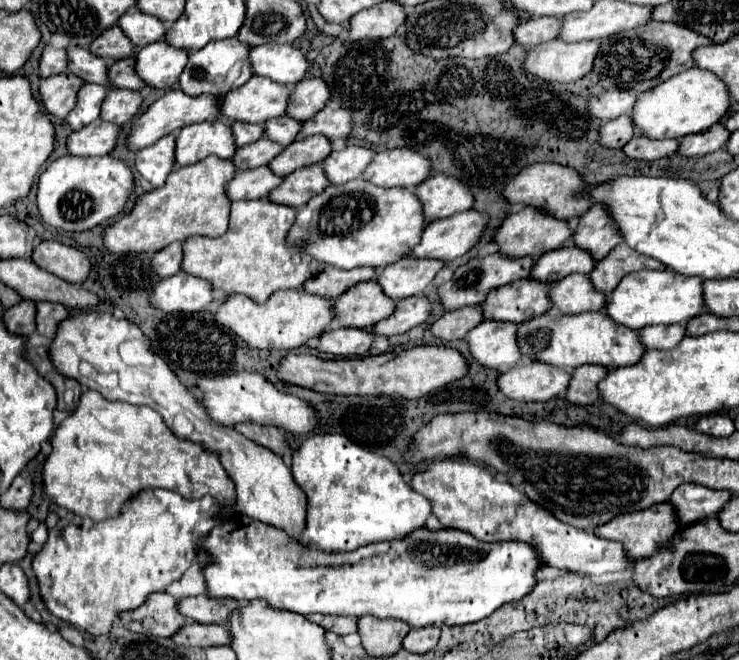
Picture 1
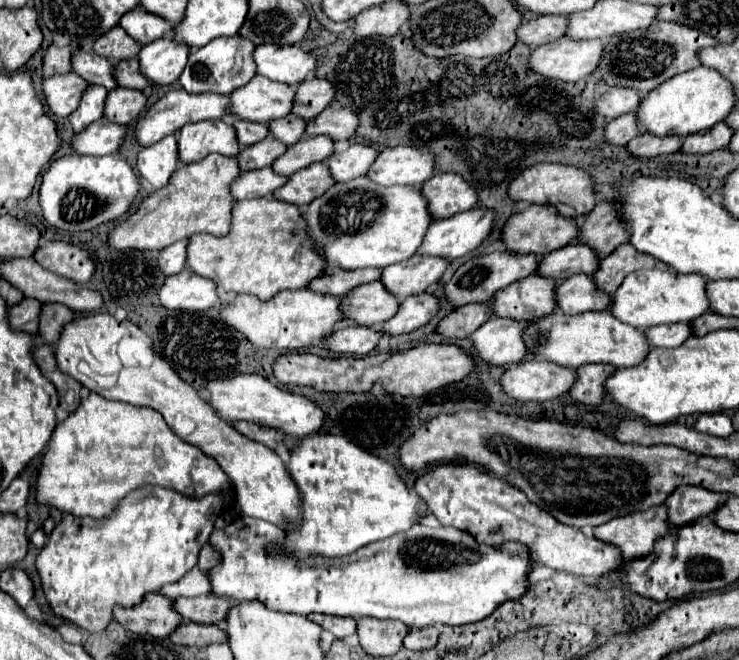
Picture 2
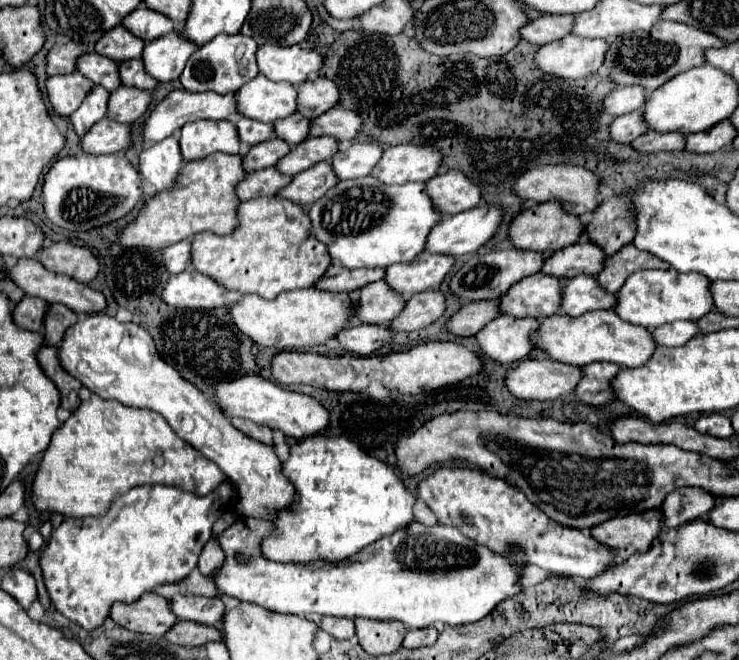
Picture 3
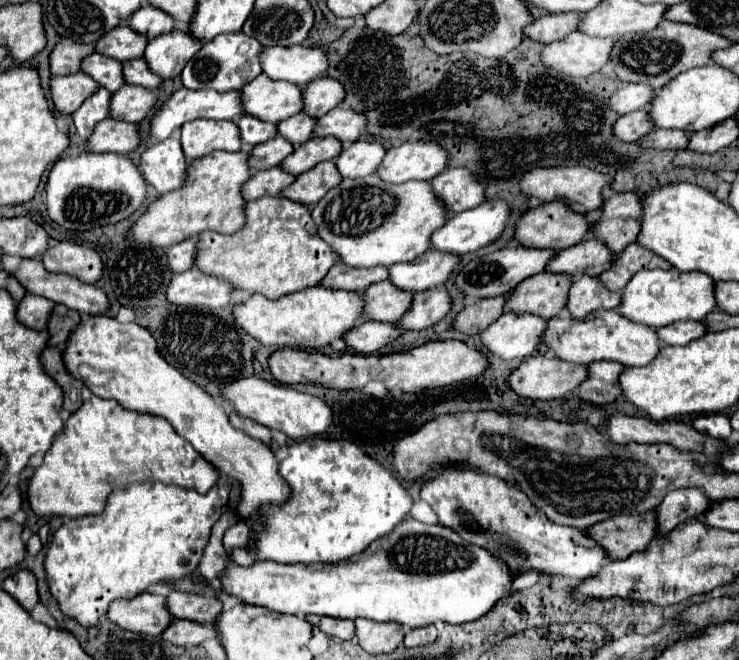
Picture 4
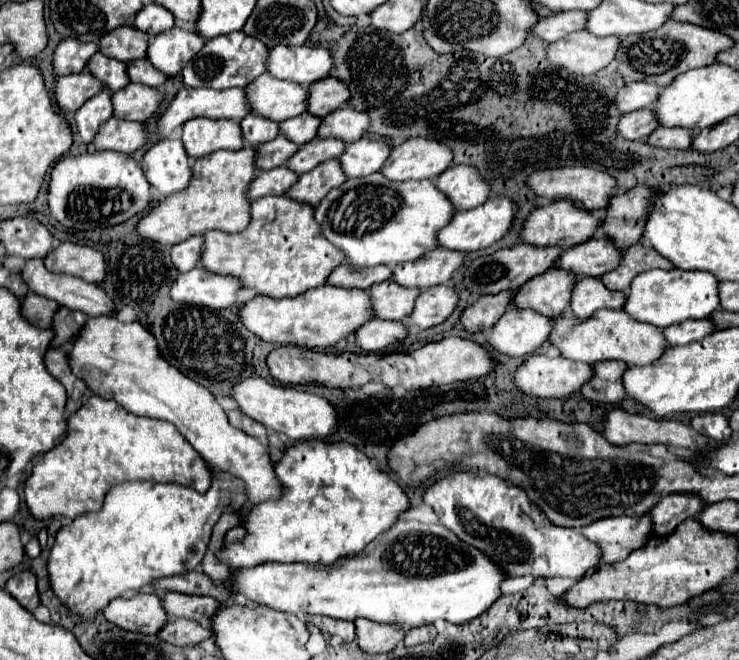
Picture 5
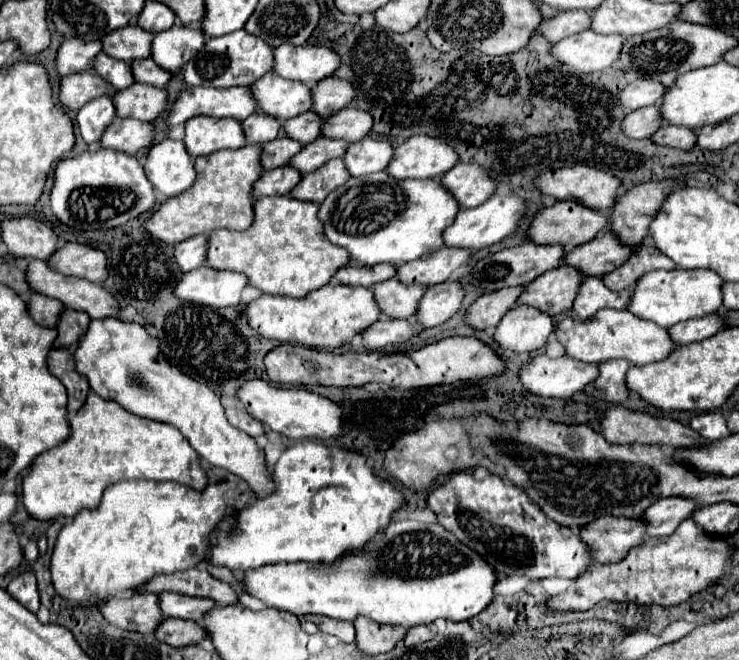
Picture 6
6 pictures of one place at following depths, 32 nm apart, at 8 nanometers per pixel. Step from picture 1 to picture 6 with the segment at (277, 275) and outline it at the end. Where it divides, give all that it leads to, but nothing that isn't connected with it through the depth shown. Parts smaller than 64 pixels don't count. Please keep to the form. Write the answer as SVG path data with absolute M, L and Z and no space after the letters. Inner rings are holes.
M266 196L254 202L254 222L244 232L214 230L208 234L206 266L248 276L248 286L272 296L306 296L330 282L332 274L348 264L348 252L328 242L322 222L316 218L318 204L300 202L292 196Z

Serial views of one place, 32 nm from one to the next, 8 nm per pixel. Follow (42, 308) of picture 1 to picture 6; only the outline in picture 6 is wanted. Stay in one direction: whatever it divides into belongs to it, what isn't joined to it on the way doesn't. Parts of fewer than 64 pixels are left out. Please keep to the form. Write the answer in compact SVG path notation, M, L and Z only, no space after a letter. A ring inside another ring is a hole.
M64 308L60 312L60 318L58 318L58 324L56 324L58 336L54 340L54 348L76 344L78 338L86 332L88 322L90 322L90 316L86 312L76 312L76 310Z

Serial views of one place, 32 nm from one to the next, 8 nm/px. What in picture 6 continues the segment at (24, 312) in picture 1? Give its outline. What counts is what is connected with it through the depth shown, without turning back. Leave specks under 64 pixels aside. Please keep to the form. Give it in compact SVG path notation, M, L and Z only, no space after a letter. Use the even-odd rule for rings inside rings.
M32 292L28 302L26 302L26 308L28 308L28 314L32 316L32 320L36 324L46 326L46 328L54 328L56 320L58 320L58 314L64 308L64 304L54 300L54 298Z

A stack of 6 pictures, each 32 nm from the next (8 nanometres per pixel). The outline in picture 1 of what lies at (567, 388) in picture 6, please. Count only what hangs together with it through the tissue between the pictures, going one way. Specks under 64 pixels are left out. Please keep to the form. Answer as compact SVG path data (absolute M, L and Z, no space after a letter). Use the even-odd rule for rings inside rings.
M542 362L516 364L496 378L498 390L518 402L546 402L560 396L568 382L570 374L566 370Z

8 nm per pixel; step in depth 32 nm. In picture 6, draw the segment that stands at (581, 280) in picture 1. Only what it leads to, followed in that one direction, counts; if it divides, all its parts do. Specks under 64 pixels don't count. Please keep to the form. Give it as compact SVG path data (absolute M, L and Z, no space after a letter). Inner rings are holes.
M584 278L578 292L576 300L572 304L572 310L578 314L580 320L592 318L600 308L616 308L622 310L628 304L630 290L622 292L612 292L604 286L600 278Z

